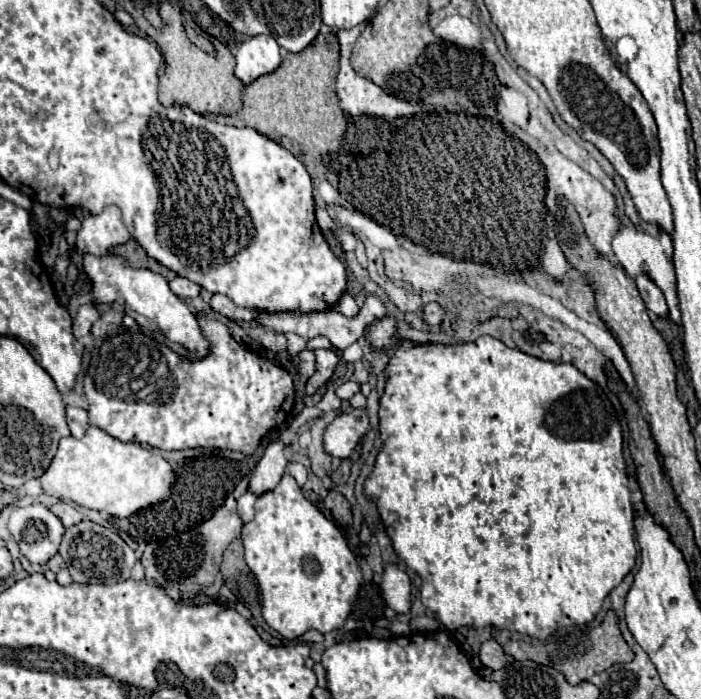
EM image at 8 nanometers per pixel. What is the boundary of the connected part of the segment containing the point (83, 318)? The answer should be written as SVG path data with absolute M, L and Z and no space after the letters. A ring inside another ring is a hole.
M84 304L78 308L78 314L74 318L74 324L72 324L72 330L74 330L74 336L80 338L84 334L90 332L92 324L98 320L98 310L94 304Z

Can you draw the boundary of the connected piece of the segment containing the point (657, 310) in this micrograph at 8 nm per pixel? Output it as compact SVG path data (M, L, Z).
M646 274L636 276L636 284L638 284L640 296L642 296L646 308L648 308L650 312L654 312L656 316L666 318L666 316L668 316L668 306L666 306L664 294L660 292L660 288L658 288Z

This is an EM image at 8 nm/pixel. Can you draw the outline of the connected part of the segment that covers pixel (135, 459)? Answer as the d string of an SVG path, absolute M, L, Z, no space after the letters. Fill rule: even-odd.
M90 426L80 440L74 436L60 438L48 470L38 478L46 494L90 510L104 510L116 518L128 518L150 504L166 500L174 480L172 466L156 450L136 442L120 442L98 426Z

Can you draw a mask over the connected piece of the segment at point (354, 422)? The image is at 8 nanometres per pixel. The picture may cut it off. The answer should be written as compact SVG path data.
M352 414L336 416L324 430L324 450L336 458L348 458L356 442L368 430L368 418L354 418Z

